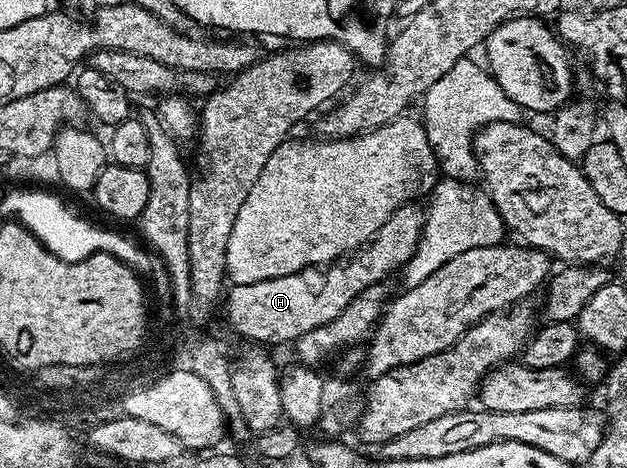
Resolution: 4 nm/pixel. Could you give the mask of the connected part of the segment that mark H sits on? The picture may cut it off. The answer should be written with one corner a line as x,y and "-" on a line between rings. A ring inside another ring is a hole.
412,205
399,206
373,238
343,260
333,260
325,266
308,266
305,270
290,276
278,276
274,280
233,285
228,294
229,324
242,337
253,338
256,341
253,343
269,347
279,342
294,344
306,336
306,332
314,332
314,328
322,328
322,324
330,324
330,320
341,314
365,288
381,283
384,274
391,270
399,271
414,256
426,232
423,208

